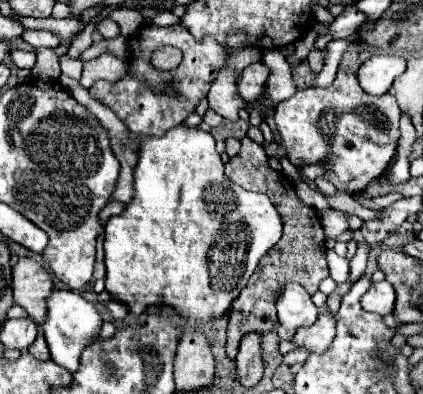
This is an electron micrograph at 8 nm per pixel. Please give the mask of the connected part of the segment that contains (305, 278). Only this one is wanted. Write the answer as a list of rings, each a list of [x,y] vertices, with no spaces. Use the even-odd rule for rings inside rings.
[[[242,139],[240,153],[226,163],[226,175],[230,181],[238,183],[244,189],[266,193],[274,203],[274,207],[278,209],[284,225],[282,239],[272,247],[272,251],[268,251],[266,257],[262,257],[248,285],[240,291],[238,299],[230,307],[232,311],[230,311],[230,323],[228,323],[226,353],[230,359],[234,359],[238,353],[238,343],[246,333],[272,331],[272,325],[276,321],[276,297],[280,295],[282,287],[286,283],[300,283],[310,295],[314,295],[318,291],[320,281],[328,277],[328,265],[326,265],[324,229],[318,219],[318,213],[312,207],[306,207],[298,199],[294,185],[290,185],[284,175],[280,175],[268,165],[268,155],[262,145],[254,143],[252,139]]]

